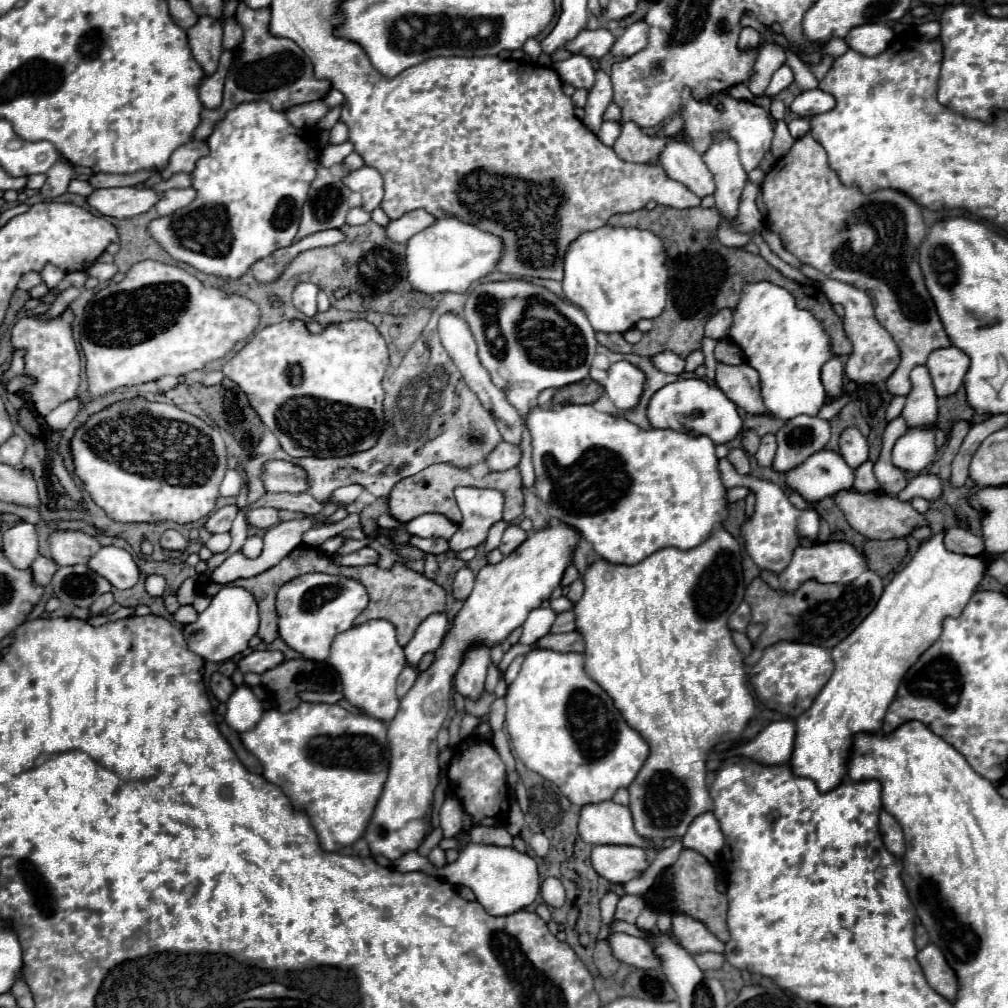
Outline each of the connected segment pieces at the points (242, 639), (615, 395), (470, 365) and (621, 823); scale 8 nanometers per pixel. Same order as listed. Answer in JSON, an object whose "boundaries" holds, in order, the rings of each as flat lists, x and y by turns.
{"boundaries":[[[223,588,213,596,209,608,199,614,191,626,185,626,183,632,191,652,199,654,207,662,225,662,249,648,249,640,257,634,257,626,259,614,255,598,243,588]],[[617,362,609,370,605,392,619,412,633,410,643,394,645,374,631,362]],[[445,312,441,318,439,318,439,336,441,336,441,342,443,342,443,348,447,350,447,354,451,356,451,360,455,362,455,366,459,368,459,372,463,374,465,382,469,384,469,388,479,396,481,404,493,412,495,420,499,422,505,422,505,424,497,424,501,436,505,442,511,442,511,444,519,444,521,442,521,432,523,432,523,418,519,416,519,412,507,402,505,394,491,382,491,376,487,374,487,370,481,366,479,358,477,358,477,344,475,344,475,338,469,330,469,324,463,320,463,316,459,312]],[[611,800,583,806,579,834,587,844,645,844,645,840,633,830,629,808]]]}

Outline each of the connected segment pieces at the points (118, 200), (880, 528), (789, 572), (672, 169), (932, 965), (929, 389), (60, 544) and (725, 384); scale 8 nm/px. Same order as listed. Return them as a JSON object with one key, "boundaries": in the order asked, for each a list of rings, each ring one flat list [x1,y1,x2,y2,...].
{"boundaries":[[[99,188,91,196,87,196,89,206,93,206,103,216,113,218,133,218,149,208,153,208,163,194,151,190,151,188]],[[853,488,839,490,833,496,835,506,843,512,847,522,863,536,875,538,875,540,889,540,889,538,903,538,909,536,917,526,925,526,927,520,909,504,901,502,895,496,881,494,881,492,857,492]],[[817,542,811,546,797,546,793,550,793,558,791,558,789,566,779,574,779,582,781,582,781,590,785,590,787,594,793,594,807,580,815,580,821,584,847,586,865,570,867,570,867,564,865,564,863,556,855,550,853,544,849,544,849,542]],[[669,140,659,154,659,164,669,178,685,184,699,198,713,194,713,174,707,170,699,152,679,140]],[[927,944,919,954,917,960,925,972,925,978,929,982,929,986,939,992,941,996,945,996,947,1000,955,1002,957,1000,957,990,959,990,959,982,957,982,957,974,955,970,947,964,943,952,935,946,935,944]],[[915,366,909,374,911,392,907,394,907,404,901,412,909,428,927,430,937,422,937,394,931,384,927,366]],[[63,530,63,532,53,532,49,534,49,550,51,558,59,566,73,566,73,564,87,564,93,554,101,544,83,532,75,530]],[[745,362,739,366,717,364,715,384,733,400,739,408,751,414,763,414,763,400,759,398,759,376]]]}

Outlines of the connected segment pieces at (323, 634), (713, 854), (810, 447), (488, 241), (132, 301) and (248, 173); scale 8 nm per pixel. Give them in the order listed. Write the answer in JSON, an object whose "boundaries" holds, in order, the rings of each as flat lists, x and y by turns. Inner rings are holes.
{"boundaries":[[[303,574,283,584,277,592,277,614,279,614,279,636,289,648,303,654,309,660,327,660,329,646,335,634,349,630,353,620,367,608,367,588,345,576,331,574]],[[703,812,691,822,683,836,683,848,697,850,711,862,717,860,719,850,723,848,723,832,719,830,719,822,713,812]],[[797,416,787,420,787,424,775,434,777,436,777,454,773,468,777,472,787,472,791,466,797,466,813,452,823,450,829,442,831,428,829,422,813,416]],[[453,216,437,218,431,226,407,240,407,280,413,290,423,294,435,292,465,292,469,284,495,270,503,246,501,238,475,230,475,226,459,222]],[[143,260,143,262,137,262,131,266,131,270,125,274,125,278,119,282,119,284,111,284,103,290,99,290,93,300,87,304,85,308,85,318,83,318,83,332,81,332,81,348,85,352,85,376,87,376,87,392,97,398,97,396,105,396,105,394,111,394,115,392,117,388,121,386,141,386,145,382,155,382,167,374,173,374,173,376,185,376,187,372,191,370,199,370,203,368,207,362,213,362,213,360,219,360,223,358,233,346,235,342,239,340,245,340,247,336,251,336,255,332,259,324,259,308,257,304,253,304,251,300,243,298,243,296,231,296,231,294,225,294,223,290,219,288,213,288,213,286,205,286,203,282,199,282,195,276,187,274,185,270,177,268,177,266,169,266,169,264,163,264,163,262,155,262,155,260]],[[263,100,243,102,235,110,227,112,227,118,215,126,207,142,211,152,197,162,195,172,191,174,197,198,191,206,153,220,149,224,149,234,179,262,185,262,205,274,239,278,253,262,293,242,309,184,315,178,319,152,305,138,303,130,291,126,285,112,273,110,269,102]]]}

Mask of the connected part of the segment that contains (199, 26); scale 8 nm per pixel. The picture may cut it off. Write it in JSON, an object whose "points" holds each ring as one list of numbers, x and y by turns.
{"points":[[199,18,199,22,187,30,189,36,189,46,193,50,195,60,201,64,201,68,205,70,207,76,215,74,217,70,217,62,221,58,223,46,223,28,221,22,215,18]]}

